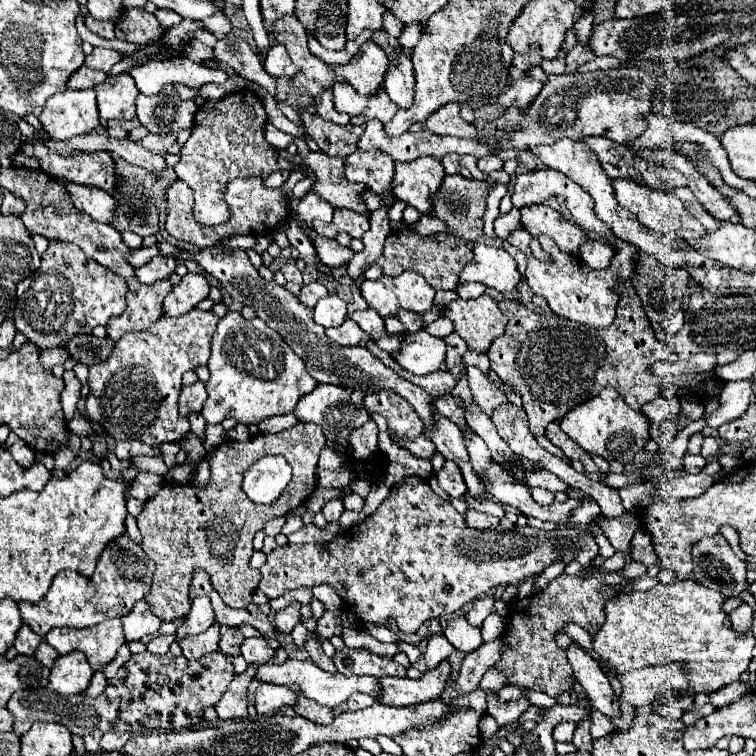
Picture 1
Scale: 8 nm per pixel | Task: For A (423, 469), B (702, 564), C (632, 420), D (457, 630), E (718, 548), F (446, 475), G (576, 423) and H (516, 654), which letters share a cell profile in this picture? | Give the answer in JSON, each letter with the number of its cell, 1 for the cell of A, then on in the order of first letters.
{"A":1,"B":2,"C":3,"D":4,"E":2,"F":5,"G":3,"H":6}

